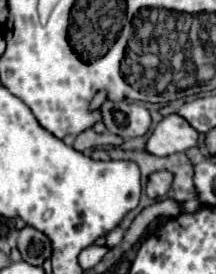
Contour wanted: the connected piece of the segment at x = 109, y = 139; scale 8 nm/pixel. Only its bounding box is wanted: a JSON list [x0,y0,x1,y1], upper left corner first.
[74,128,122,152]

